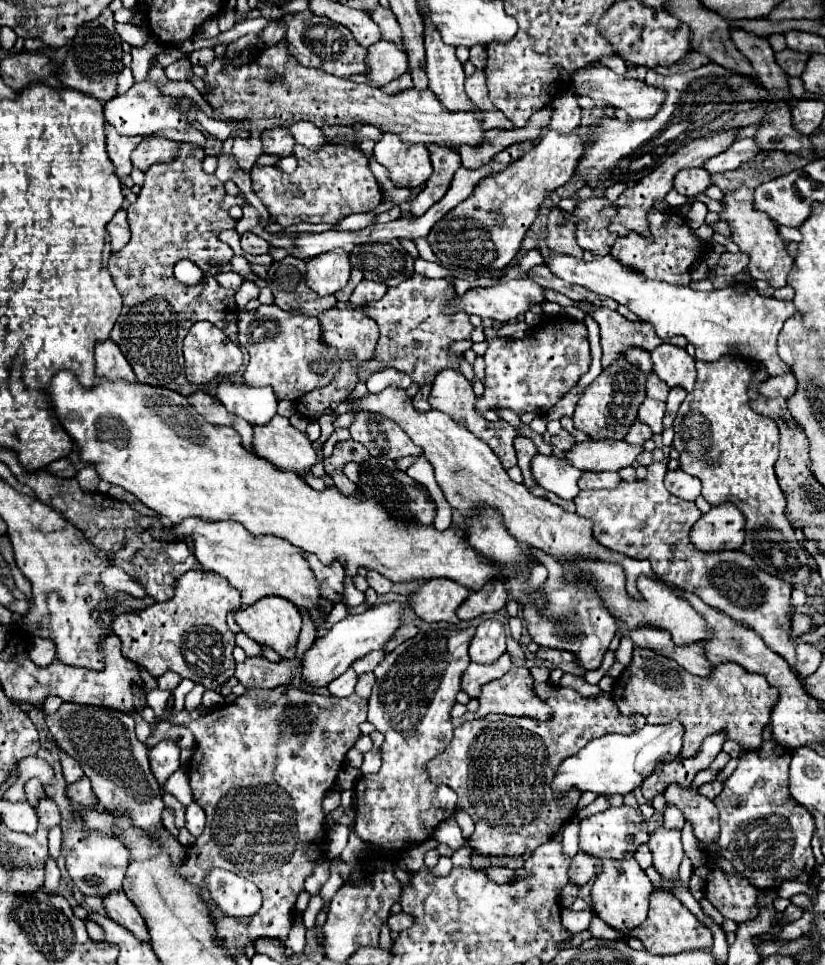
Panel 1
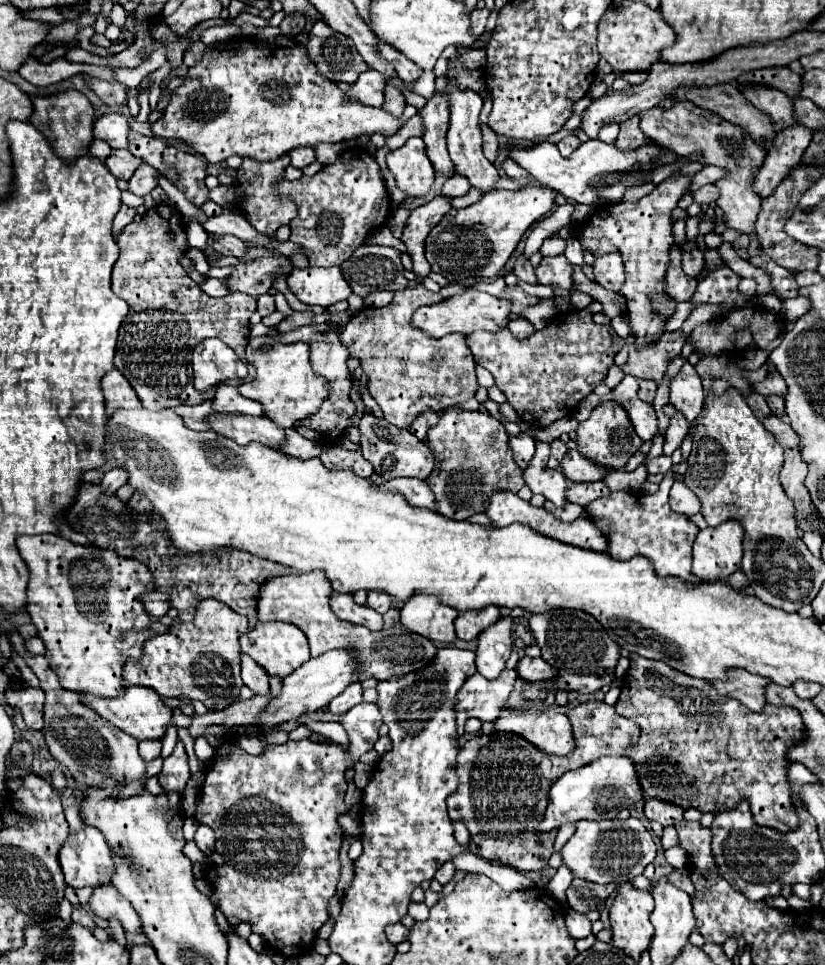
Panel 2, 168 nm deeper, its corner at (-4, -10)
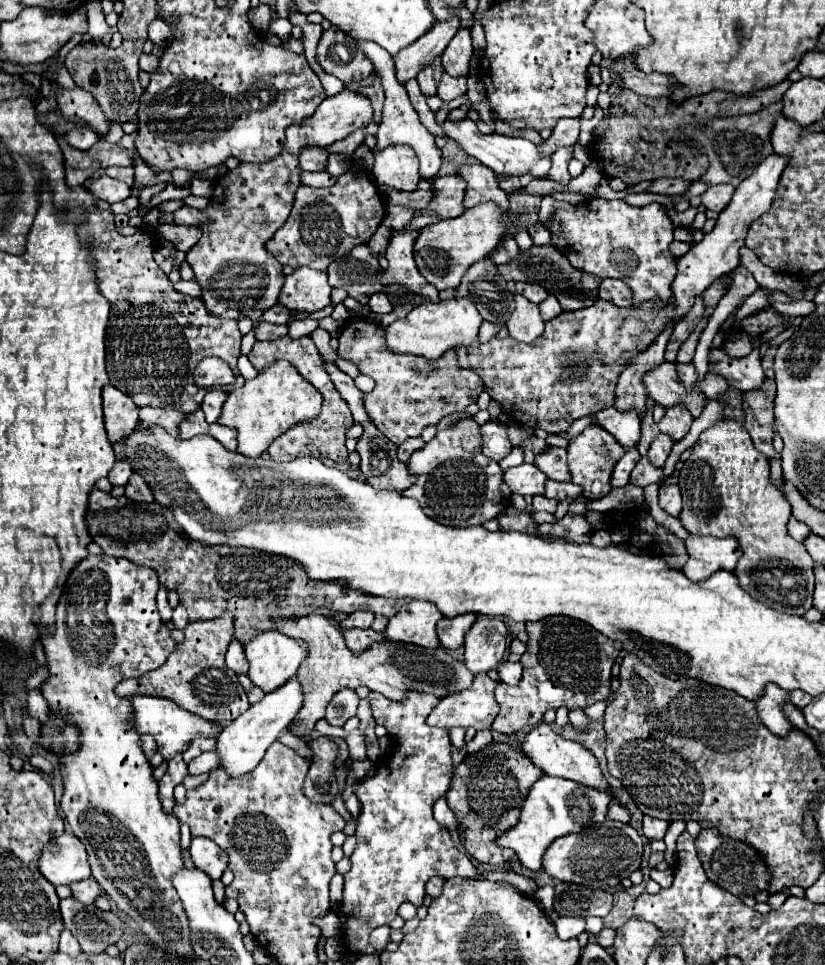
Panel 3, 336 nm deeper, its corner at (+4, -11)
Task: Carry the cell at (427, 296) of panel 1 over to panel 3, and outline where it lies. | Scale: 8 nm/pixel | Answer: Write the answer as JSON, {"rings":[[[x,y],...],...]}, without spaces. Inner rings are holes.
{"rings":[[[351,321],[343,329],[337,353],[353,361],[363,375],[373,377],[375,389],[363,395],[363,405],[375,427],[395,445],[409,437],[419,437],[425,427],[437,425],[443,417],[477,403],[485,389],[479,375],[459,367],[455,351],[447,351],[441,359],[433,361],[417,355],[397,355],[387,349],[383,327],[365,321]]]}

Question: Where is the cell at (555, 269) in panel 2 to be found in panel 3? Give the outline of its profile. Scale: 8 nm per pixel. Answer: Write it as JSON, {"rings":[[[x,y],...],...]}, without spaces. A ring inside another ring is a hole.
{"rings":[[[517,283],[517,293],[523,295],[525,299],[529,299],[535,305],[539,305],[549,295],[543,287],[539,287],[535,283]]]}

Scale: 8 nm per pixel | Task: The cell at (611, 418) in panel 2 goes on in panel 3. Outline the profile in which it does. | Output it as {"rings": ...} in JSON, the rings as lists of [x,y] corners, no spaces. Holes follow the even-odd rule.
{"rings":[[[589,425],[581,435],[571,439],[571,443],[567,447],[567,463],[569,463],[569,471],[571,471],[571,481],[583,489],[583,497],[601,499],[601,497],[609,495],[611,471],[613,471],[615,463],[623,457],[623,453],[625,453],[625,449],[621,447],[621,443],[617,443],[617,439],[613,439],[613,435],[609,435],[607,431],[603,431],[597,425],[595,427]]]}

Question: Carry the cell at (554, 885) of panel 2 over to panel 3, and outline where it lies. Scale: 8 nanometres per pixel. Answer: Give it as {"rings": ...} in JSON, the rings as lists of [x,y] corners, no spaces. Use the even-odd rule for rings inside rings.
{"rings":[[[551,885],[539,887],[537,893],[535,893],[535,901],[541,905],[541,909],[543,909],[547,915],[553,913],[553,897],[555,897],[555,893],[553,893],[553,887],[551,887]]]}

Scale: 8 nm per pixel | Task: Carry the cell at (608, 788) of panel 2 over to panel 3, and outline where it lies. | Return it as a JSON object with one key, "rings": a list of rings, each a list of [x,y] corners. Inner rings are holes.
{"rings":[[[543,775],[529,789],[529,795],[525,797],[525,803],[521,805],[519,823],[511,831],[497,837],[497,845],[515,851],[519,861],[523,863],[523,867],[539,871],[541,857],[543,857],[545,849],[549,847],[549,843],[553,843],[553,839],[557,839],[561,835],[581,833],[583,829],[587,829],[595,823],[603,823],[609,801],[611,801],[609,793],[595,791],[591,787],[573,783],[569,779]]]}

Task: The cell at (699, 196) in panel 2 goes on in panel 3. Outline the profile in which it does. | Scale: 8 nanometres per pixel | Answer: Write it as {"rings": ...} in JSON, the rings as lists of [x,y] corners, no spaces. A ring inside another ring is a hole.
{"rings":[[[713,185],[713,187],[709,187],[701,195],[703,197],[703,205],[707,209],[715,211],[715,213],[721,213],[729,205],[733,193],[735,193],[735,187],[729,187],[729,185]]]}

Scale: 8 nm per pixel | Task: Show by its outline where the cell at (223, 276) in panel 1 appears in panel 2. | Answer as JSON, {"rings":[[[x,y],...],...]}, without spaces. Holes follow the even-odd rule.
{"rings":[[[207,278],[207,282],[203,282],[201,288],[209,296],[227,296],[227,294],[231,294],[225,280],[219,280],[219,278]]]}

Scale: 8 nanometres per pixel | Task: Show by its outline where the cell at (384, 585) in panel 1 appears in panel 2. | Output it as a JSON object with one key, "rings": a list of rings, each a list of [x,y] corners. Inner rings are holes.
{"rings":[[[371,590],[369,592],[369,598],[367,598],[367,604],[371,606],[371,608],[375,608],[377,612],[387,612],[391,606],[393,606],[393,600],[391,600],[391,596],[389,594],[385,594],[385,592],[379,592],[379,590]]]}

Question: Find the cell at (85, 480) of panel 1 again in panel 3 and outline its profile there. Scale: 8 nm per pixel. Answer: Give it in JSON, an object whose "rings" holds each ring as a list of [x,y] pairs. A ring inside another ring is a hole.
{"rings":[[[117,461],[115,467],[113,467],[113,471],[109,473],[109,481],[111,481],[113,485],[125,485],[125,483],[129,481],[131,473],[133,473],[133,471],[131,471],[131,467],[129,467],[127,461]]]}

